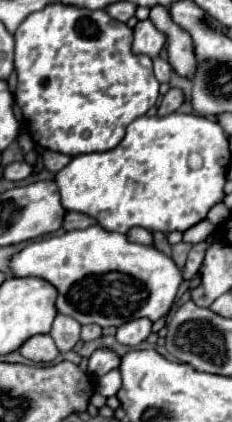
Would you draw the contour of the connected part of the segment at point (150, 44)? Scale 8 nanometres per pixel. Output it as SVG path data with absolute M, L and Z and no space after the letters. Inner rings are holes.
M141 20L133 28L133 52L135 54L145 54L149 58L159 56L163 44L165 44L165 34L161 34L151 20Z

